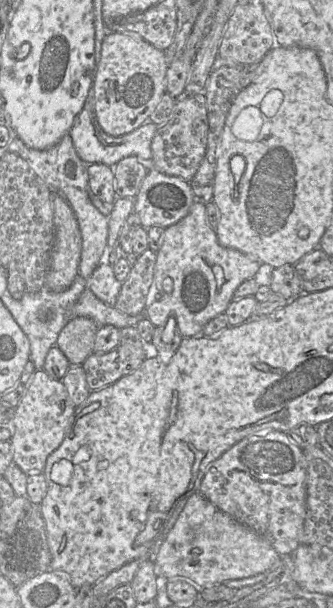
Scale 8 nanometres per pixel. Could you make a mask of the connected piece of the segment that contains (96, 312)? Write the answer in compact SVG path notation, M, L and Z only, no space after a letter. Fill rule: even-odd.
M86 288L71 307L71 316L91 318L98 325L113 325L119 329L134 325L144 318L144 314L128 315L114 306L98 299L91 290Z

